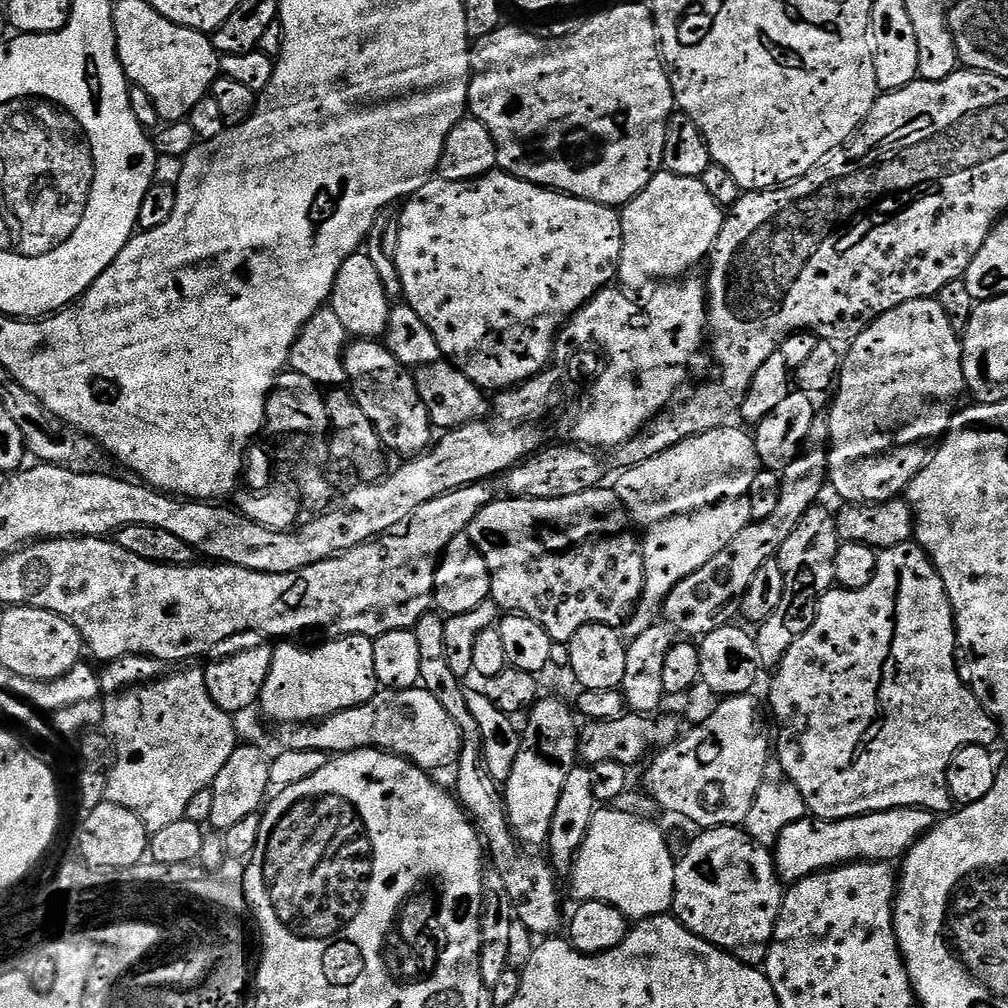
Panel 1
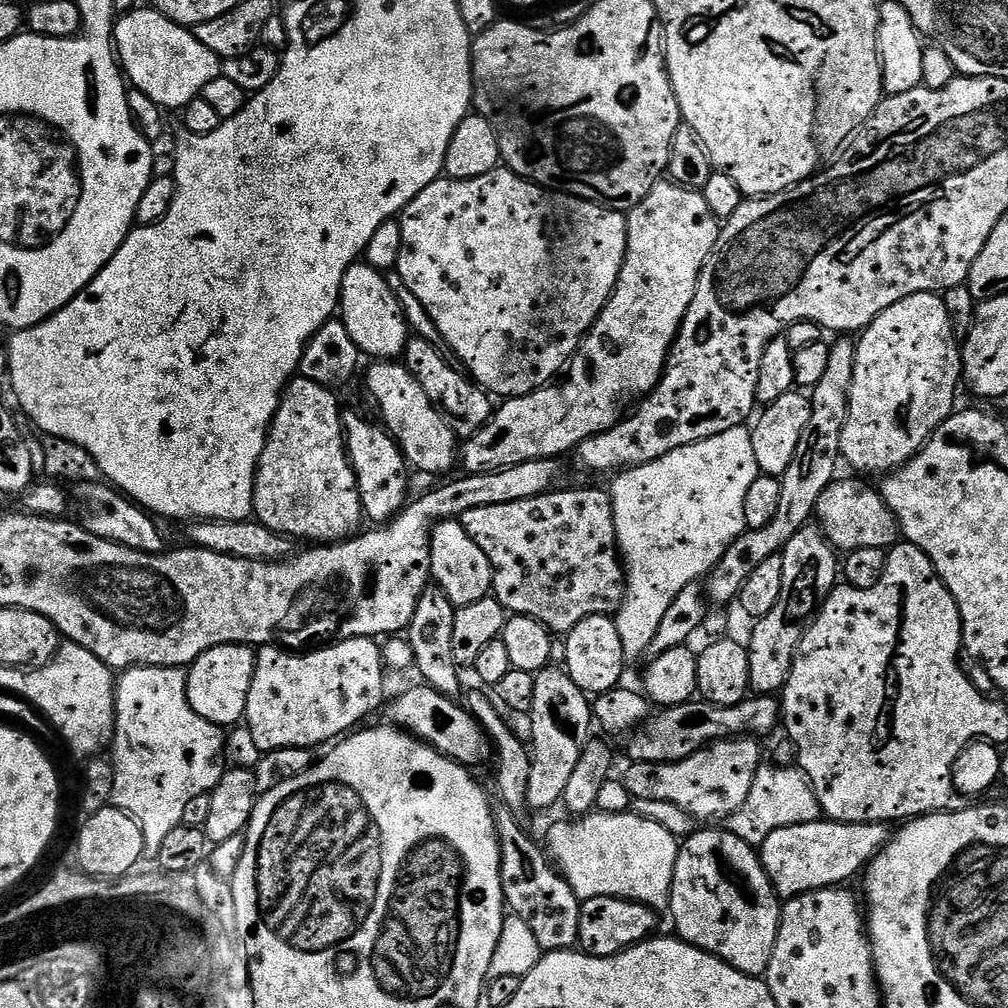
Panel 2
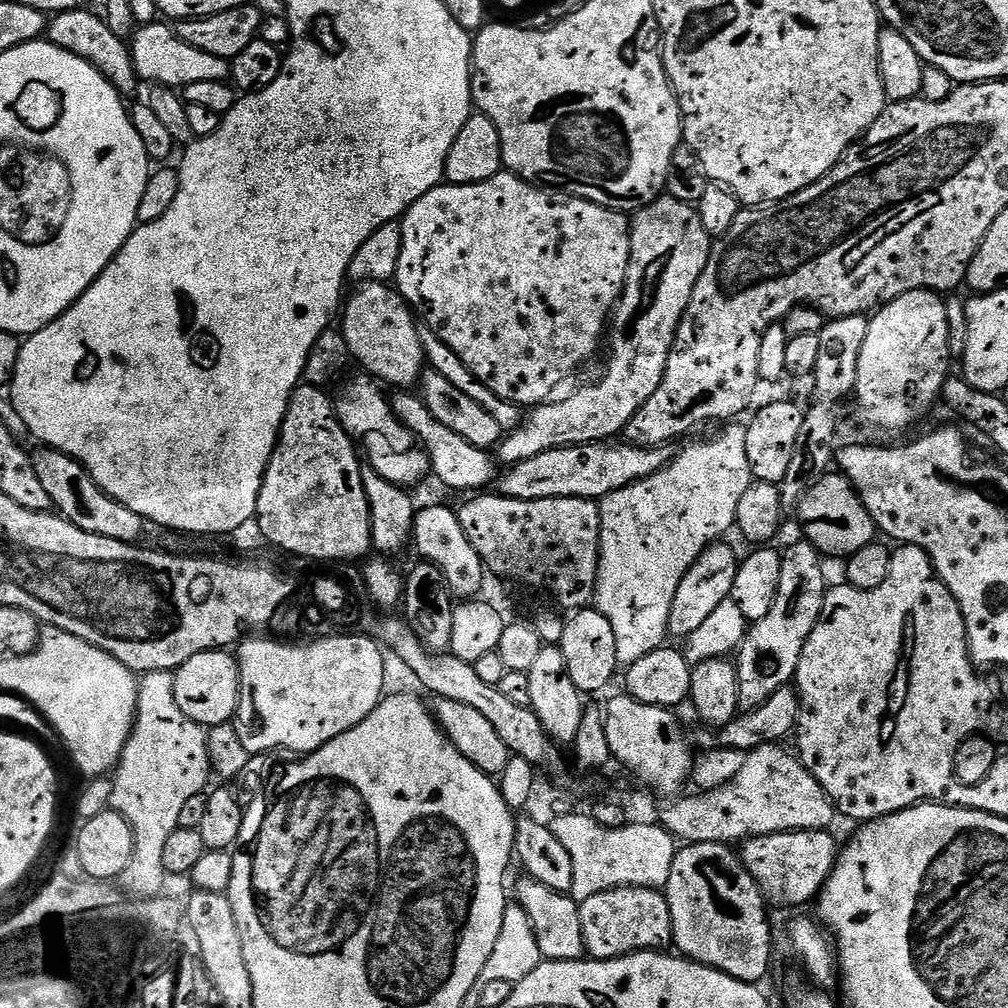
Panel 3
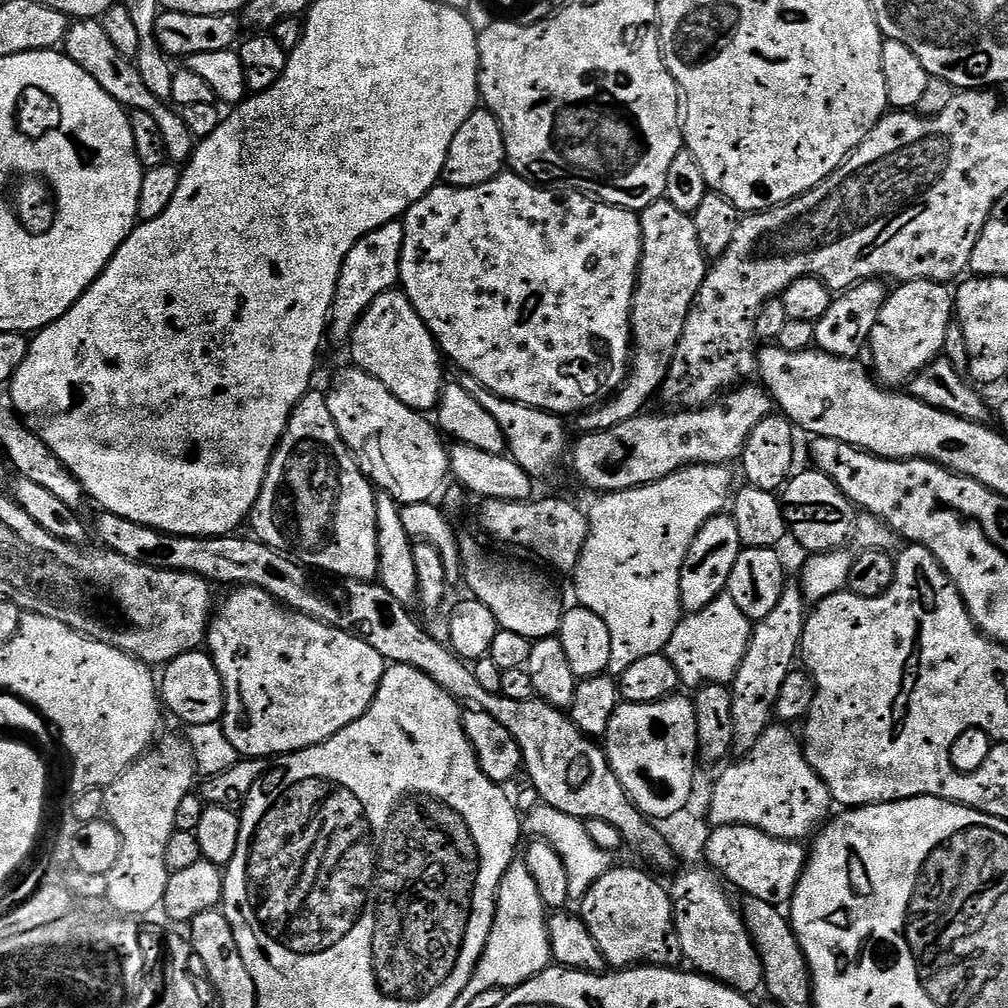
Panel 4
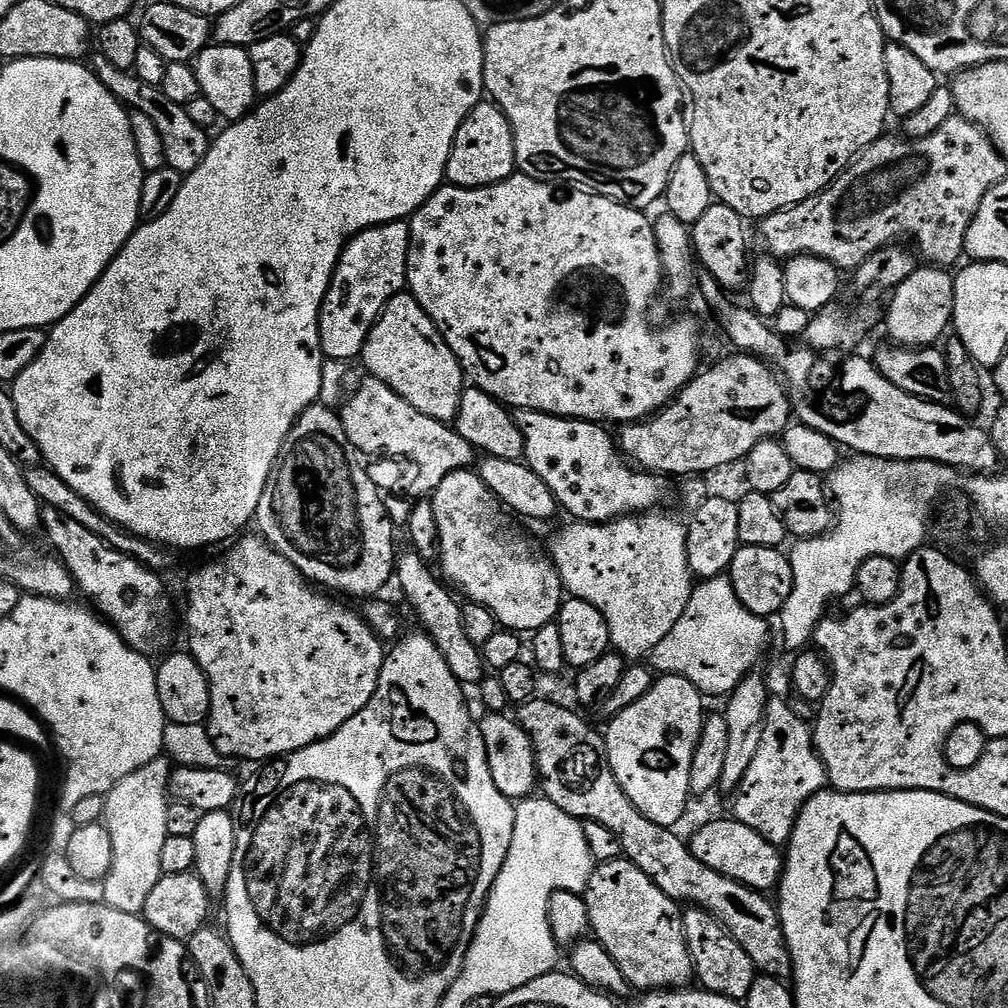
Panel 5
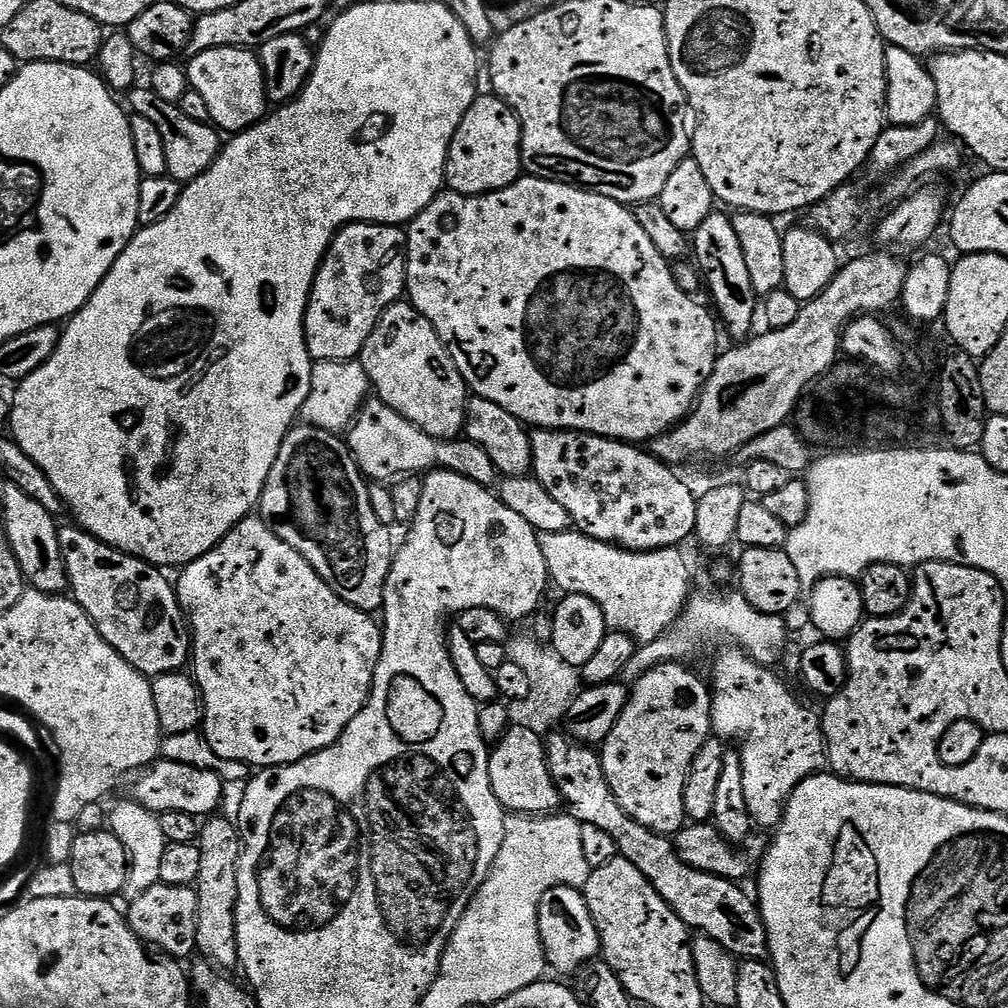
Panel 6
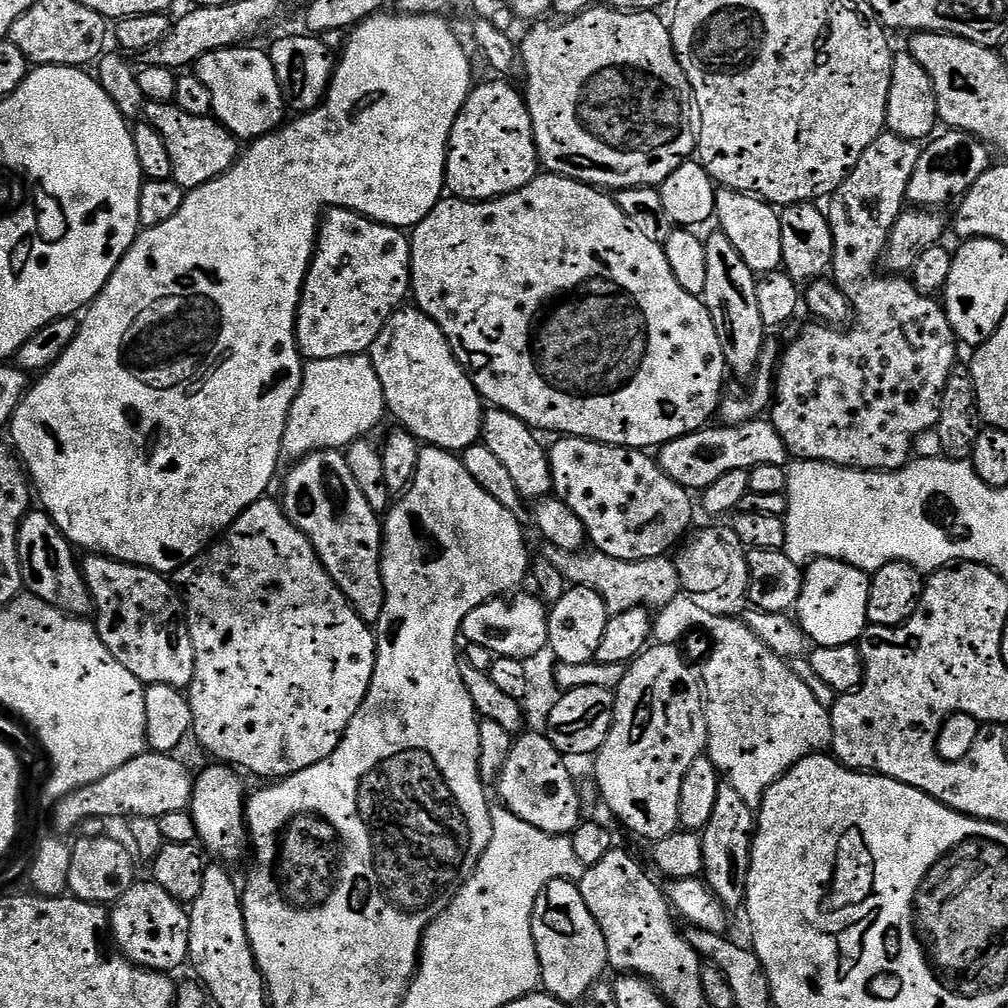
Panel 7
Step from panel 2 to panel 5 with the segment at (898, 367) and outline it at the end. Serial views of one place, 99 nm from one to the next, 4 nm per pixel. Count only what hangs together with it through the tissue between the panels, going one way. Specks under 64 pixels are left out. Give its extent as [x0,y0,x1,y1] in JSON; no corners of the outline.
[886,266,954,348]

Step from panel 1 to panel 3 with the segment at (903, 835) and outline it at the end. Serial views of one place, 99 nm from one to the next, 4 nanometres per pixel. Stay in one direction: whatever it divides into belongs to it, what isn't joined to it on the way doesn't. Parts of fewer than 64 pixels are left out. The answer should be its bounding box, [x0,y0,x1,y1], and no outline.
[739,830,838,909]

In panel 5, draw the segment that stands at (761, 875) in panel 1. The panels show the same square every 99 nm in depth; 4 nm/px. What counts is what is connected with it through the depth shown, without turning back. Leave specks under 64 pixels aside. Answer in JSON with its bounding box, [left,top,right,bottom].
[683,907,758,1000]

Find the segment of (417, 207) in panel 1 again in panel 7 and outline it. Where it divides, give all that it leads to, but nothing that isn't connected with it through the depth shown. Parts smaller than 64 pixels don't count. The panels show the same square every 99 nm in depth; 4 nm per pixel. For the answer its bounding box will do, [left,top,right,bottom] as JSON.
[410,174,726,450]

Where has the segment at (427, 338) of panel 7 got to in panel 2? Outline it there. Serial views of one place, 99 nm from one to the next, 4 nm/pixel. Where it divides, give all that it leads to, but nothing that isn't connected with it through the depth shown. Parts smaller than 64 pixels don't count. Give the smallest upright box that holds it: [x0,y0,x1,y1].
[338,262,410,362]

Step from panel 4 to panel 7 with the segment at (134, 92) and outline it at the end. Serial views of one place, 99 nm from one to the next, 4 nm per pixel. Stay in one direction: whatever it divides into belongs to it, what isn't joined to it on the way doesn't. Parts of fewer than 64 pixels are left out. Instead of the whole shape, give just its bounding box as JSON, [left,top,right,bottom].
[143,102,241,190]

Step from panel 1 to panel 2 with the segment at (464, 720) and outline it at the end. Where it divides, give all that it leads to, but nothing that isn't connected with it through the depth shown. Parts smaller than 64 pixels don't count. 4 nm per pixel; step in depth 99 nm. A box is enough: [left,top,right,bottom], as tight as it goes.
[406,586,580,953]

